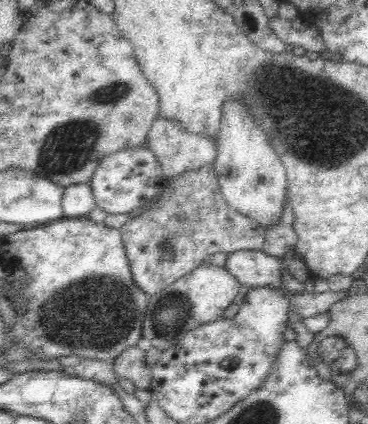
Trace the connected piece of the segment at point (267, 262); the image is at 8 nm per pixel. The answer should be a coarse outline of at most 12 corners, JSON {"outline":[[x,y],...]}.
{"outline":[[262,251],[227,254],[245,288],[280,288],[281,259]]}

